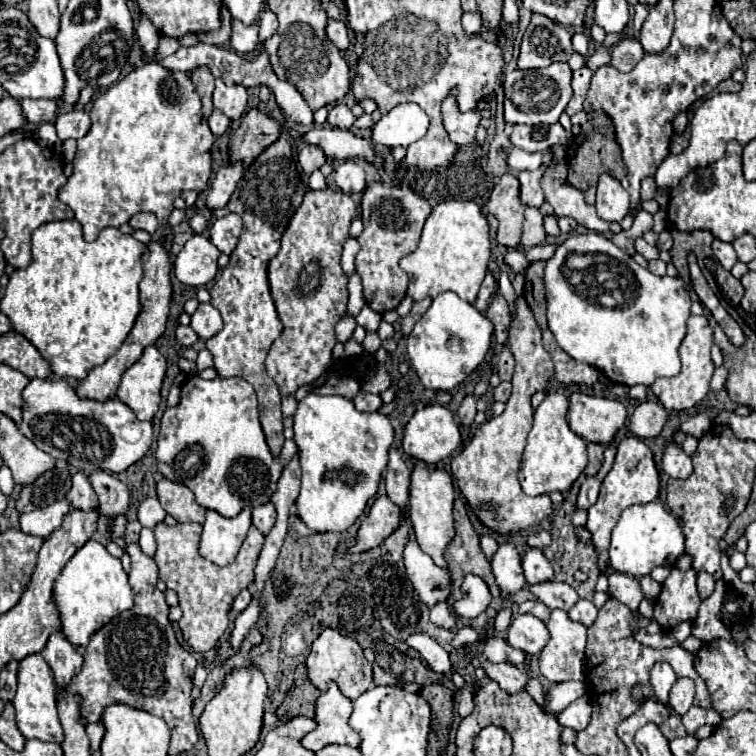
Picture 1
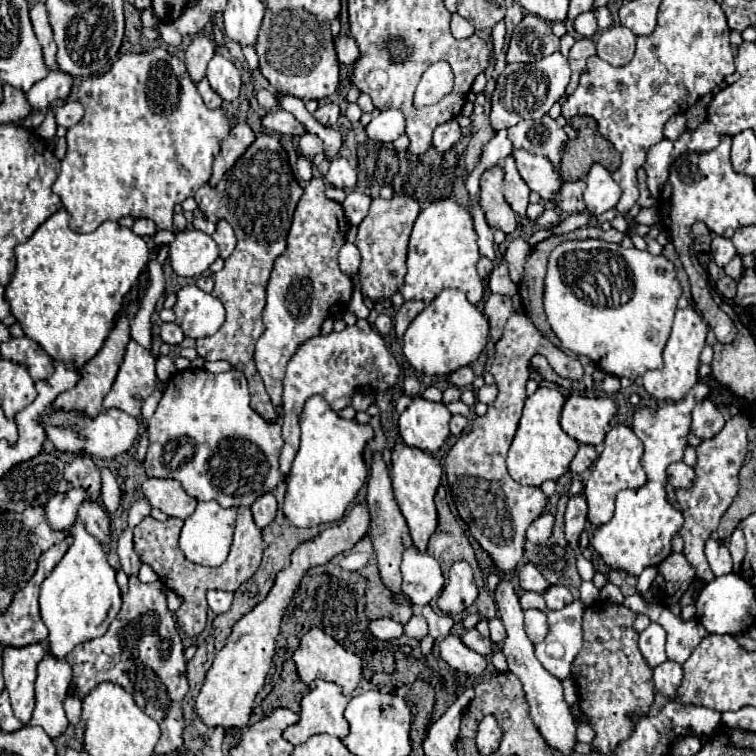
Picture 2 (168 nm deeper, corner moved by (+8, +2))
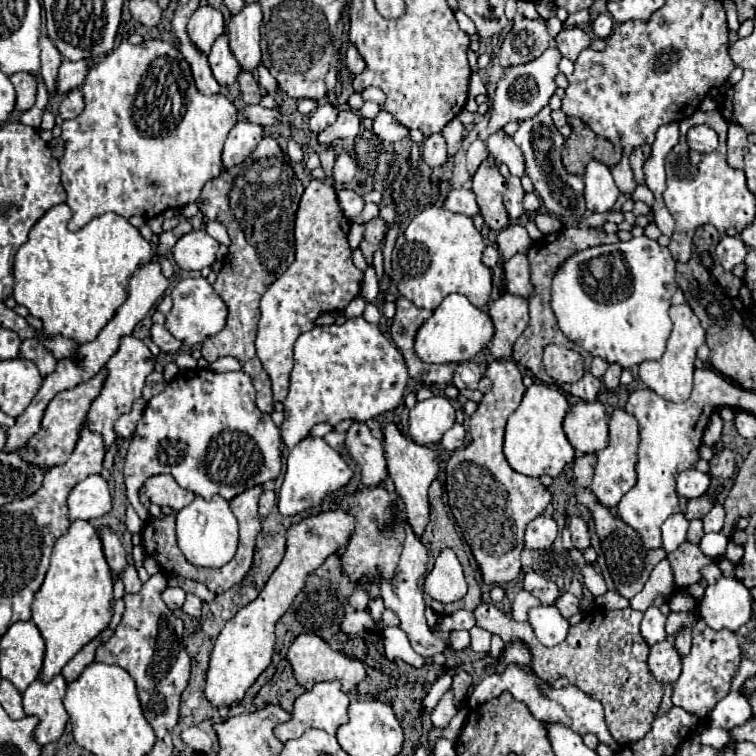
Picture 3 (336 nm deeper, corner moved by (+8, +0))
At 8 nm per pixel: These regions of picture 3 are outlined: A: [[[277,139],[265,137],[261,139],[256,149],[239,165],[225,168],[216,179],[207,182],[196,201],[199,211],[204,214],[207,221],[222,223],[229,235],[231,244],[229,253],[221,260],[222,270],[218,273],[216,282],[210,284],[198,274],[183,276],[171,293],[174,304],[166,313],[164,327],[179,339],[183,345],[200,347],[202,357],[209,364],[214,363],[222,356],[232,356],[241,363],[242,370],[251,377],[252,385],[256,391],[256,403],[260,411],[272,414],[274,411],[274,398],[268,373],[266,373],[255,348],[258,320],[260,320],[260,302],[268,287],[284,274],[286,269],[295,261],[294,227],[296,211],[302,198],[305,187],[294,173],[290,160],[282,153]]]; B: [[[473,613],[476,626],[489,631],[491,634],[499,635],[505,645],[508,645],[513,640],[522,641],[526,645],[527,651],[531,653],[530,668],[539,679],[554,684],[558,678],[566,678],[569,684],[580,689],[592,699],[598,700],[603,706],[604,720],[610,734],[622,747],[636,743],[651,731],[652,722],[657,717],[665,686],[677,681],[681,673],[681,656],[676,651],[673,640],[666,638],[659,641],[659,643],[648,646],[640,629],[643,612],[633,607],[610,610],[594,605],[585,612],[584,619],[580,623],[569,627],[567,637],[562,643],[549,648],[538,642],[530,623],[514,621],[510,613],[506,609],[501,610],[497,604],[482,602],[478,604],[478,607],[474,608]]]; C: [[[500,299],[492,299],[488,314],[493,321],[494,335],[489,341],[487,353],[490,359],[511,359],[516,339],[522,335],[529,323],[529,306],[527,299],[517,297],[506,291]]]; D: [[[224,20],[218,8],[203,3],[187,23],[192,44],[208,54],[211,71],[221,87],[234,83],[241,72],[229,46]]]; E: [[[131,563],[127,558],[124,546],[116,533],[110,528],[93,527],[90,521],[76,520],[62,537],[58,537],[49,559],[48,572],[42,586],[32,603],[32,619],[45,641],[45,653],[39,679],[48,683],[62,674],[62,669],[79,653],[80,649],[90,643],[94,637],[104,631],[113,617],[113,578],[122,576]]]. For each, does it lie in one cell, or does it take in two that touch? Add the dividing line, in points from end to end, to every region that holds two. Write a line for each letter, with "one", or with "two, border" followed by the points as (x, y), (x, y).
A: two, border (212, 285), (227, 307), (227, 317), (223, 327), (206, 338), (200, 346)
B: two, border (649, 646), (646, 658), (649, 671), (657, 680), (665, 685)
C: one
D: two, border (225, 31), (213, 41), (208, 49), (208, 54)
E: two, border (99, 528), (98, 534), (101, 538), (103, 555), (114, 576)

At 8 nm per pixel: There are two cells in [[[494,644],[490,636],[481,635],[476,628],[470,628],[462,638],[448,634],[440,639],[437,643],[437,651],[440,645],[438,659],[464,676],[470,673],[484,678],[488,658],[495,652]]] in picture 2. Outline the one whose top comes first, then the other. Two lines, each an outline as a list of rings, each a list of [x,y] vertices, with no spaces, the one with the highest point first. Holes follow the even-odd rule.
[[[470,628],[462,637],[462,643],[469,649],[473,649],[480,655],[485,655],[487,658],[491,657],[494,651],[494,644],[491,637],[481,635],[476,628]]]
[[[448,634],[445,638],[440,639],[437,643],[437,651],[440,645],[440,656],[438,659],[444,661],[462,675],[481,675],[480,678],[486,677],[485,671],[489,665],[488,658],[469,649],[462,643],[462,638],[456,635]]]

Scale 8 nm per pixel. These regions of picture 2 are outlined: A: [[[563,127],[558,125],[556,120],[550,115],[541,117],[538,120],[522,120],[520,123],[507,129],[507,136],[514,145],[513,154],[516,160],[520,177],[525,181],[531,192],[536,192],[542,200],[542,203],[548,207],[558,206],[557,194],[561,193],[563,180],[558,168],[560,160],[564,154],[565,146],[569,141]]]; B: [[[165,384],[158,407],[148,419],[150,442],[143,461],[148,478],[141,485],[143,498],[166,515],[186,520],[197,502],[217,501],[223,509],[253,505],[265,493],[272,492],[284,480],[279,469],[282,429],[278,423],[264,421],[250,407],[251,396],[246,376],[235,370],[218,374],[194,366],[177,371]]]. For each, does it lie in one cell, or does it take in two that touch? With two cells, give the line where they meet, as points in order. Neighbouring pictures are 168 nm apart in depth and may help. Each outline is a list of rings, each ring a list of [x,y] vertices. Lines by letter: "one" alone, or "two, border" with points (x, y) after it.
A: two, border (515, 149), (524, 148), (533, 154), (545, 156), (557, 168)
B: two, border (148, 478), (174, 478), (197, 501)

